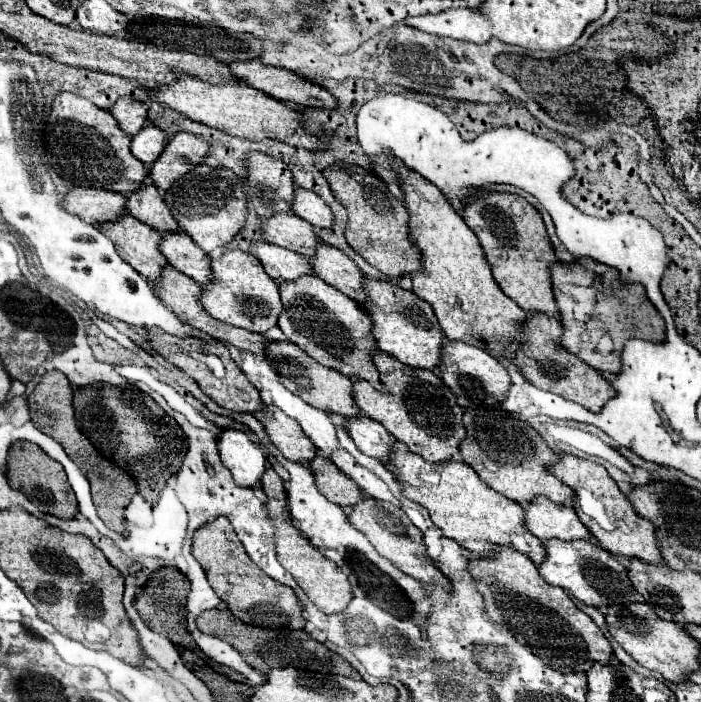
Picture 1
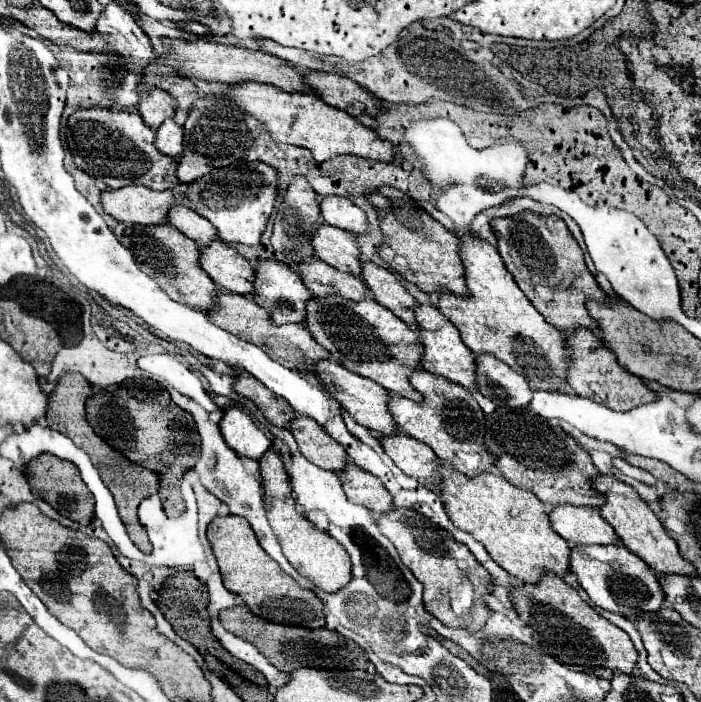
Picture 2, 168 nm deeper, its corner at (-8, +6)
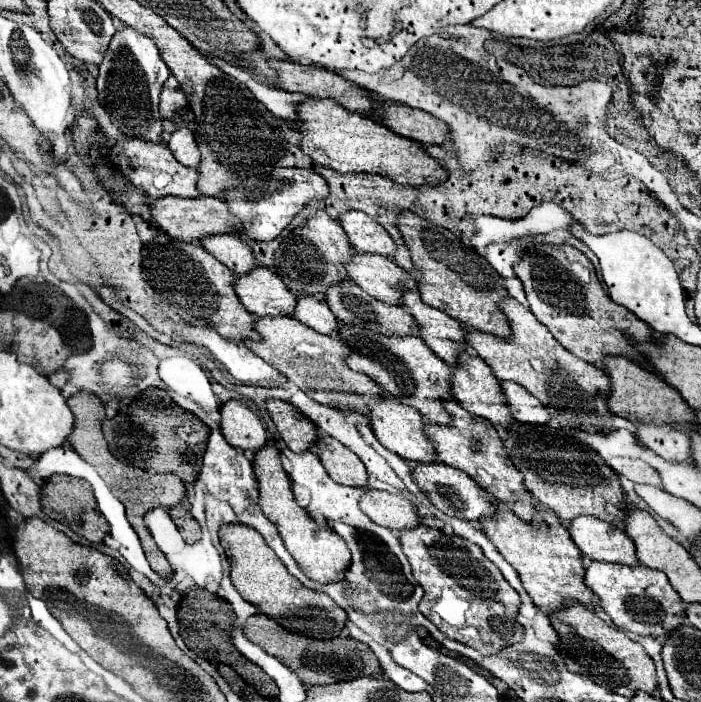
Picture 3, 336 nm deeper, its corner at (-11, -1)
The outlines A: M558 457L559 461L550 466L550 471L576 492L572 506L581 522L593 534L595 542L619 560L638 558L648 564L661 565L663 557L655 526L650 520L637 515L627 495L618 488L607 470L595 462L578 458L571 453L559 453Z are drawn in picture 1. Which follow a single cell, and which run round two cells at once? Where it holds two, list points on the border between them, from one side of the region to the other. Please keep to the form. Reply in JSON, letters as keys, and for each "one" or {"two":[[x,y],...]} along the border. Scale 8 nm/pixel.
{"A":"one"}

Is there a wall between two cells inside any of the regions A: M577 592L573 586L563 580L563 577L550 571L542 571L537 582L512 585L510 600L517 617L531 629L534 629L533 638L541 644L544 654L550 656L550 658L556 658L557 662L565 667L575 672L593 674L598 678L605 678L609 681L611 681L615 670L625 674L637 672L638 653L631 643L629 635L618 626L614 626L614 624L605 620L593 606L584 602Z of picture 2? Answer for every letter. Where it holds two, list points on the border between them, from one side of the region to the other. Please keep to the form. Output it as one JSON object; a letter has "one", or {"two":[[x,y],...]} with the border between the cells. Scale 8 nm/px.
{"A":"one"}

